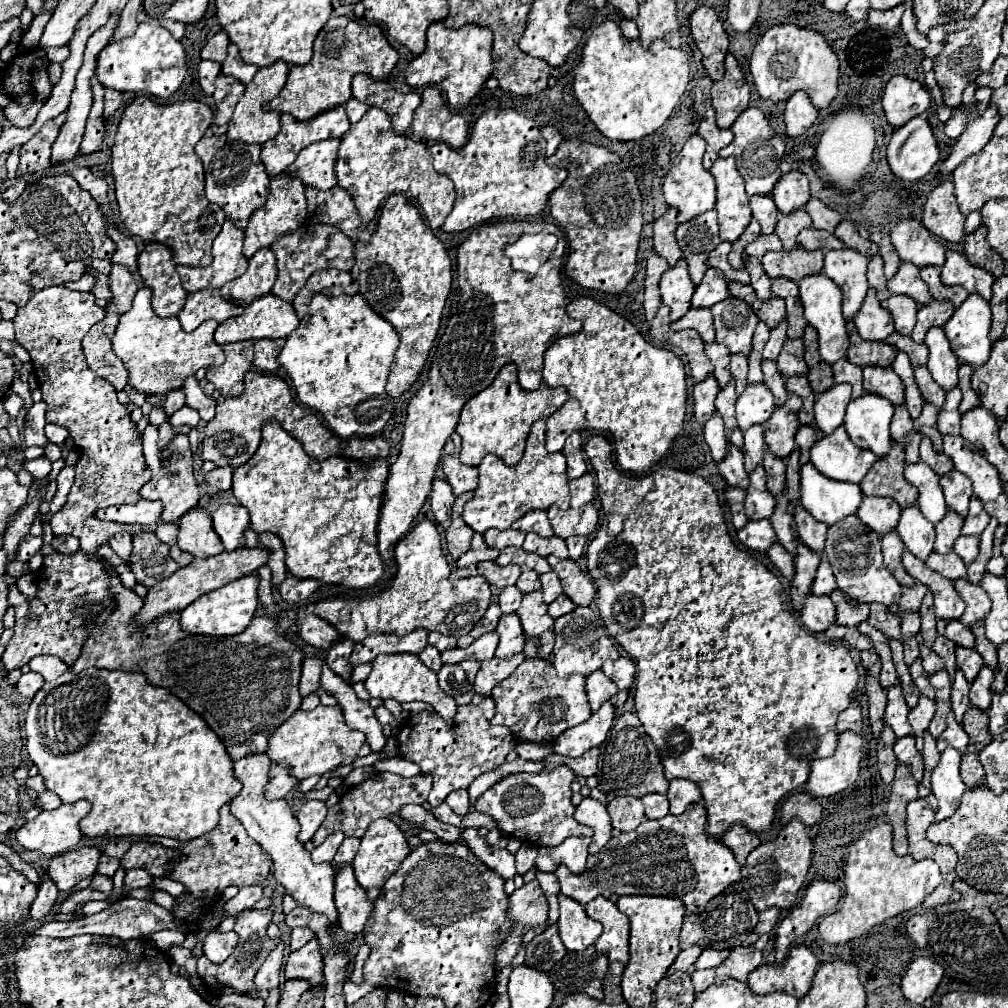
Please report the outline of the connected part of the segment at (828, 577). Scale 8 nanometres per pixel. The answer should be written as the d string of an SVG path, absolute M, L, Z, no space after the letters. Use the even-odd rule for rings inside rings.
M820 553L820 565L818 565L816 577L814 577L814 581L812 581L812 593L814 593L814 595L828 595L828 593L834 591L834 589L836 589L836 581L834 581L830 563L828 563L826 555Z

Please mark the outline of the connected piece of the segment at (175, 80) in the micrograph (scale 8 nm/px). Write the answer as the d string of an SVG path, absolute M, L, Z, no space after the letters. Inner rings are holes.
M154 21L140 23L136 33L120 41L110 41L96 59L96 77L104 87L116 91L138 91L168 99L184 81L186 53L182 43L176 41L164 27Z

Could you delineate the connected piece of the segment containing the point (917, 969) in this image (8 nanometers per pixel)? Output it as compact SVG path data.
M916 957L908 971L904 973L900 981L900 989L904 997L912 1003L924 1003L930 999L944 975L944 969L940 963L928 959L928 957Z

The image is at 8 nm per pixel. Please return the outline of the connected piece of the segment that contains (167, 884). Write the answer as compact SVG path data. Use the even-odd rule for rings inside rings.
M167 877L154 879L150 888L153 890L164 890L173 897L180 896L185 891L185 887L181 883L173 881Z

